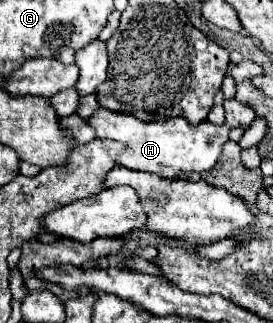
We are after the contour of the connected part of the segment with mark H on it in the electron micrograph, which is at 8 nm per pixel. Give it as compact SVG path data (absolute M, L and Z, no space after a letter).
M99 107L97 111L93 111L87 123L95 129L97 139L113 139L125 145L125 151L119 153L117 157L117 165L133 169L133 171L155 173L163 179L175 179L179 177L179 171L201 173L211 169L221 155L221 147L229 141L227 125L217 127L209 121L203 121L193 127L183 117L171 117L167 121L145 123L145 121L139 121L137 117L113 113L109 109Z

